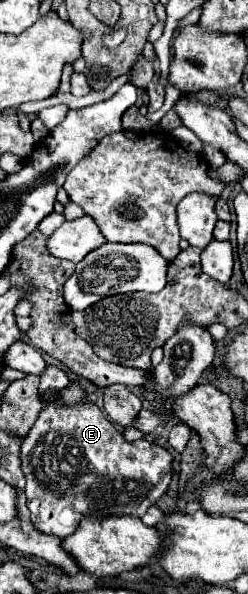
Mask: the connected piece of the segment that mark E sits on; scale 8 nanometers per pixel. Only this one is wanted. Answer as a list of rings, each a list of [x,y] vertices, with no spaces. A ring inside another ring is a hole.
[[[93,402],[73,408],[47,406],[41,410],[37,422],[21,444],[21,470],[27,478],[25,496],[31,510],[33,524],[45,532],[59,538],[71,536],[83,518],[97,516],[143,516],[151,504],[155,504],[167,490],[171,480],[171,454],[161,446],[143,440],[127,442],[115,424],[101,412]]]

